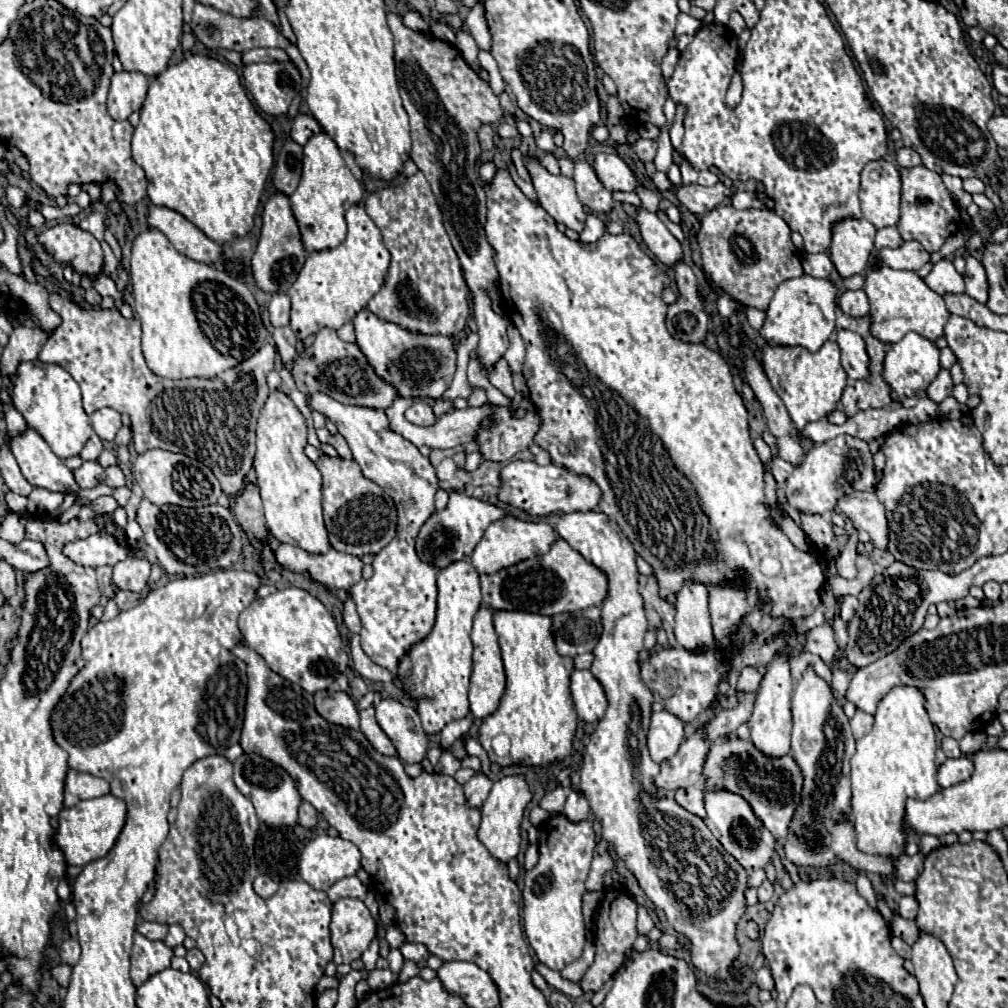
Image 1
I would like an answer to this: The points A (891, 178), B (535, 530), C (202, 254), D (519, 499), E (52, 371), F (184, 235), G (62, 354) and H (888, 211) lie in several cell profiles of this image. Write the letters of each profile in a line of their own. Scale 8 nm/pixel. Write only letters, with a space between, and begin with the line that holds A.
A H
B
C F
D
E
G

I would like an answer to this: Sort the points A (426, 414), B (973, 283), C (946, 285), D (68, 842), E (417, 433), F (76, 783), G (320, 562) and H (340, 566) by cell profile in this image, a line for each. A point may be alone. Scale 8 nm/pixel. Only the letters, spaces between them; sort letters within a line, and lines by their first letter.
A
B
C
D
E
F
G H

